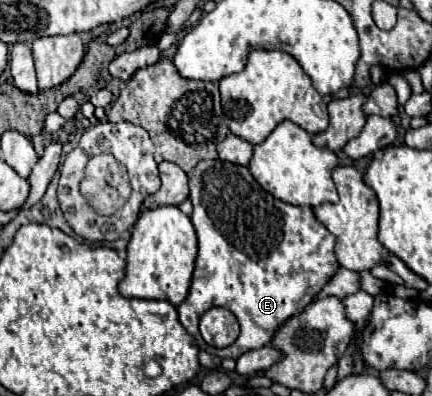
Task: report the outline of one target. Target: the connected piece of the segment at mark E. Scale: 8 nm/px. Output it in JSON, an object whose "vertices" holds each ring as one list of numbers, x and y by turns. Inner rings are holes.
{"vertices":[[221,159,199,161,187,173,187,177,189,177,189,199,193,203,191,223,195,225,197,231,199,253,195,261,189,295,177,307,179,321,185,327,185,331,195,337,197,347,201,351,207,351,217,357,237,359,245,351,265,347,271,341,275,329,283,325,291,315,303,311,303,307,309,305,313,297,323,289,323,285,333,277,337,267,337,259,333,253,335,237,315,219,311,207,289,205,263,191,259,183,251,177,247,167,239,167,235,163,227,163],[211,307,229,309,241,325,239,339,225,349,209,347,199,335,197,329,199,319]]}

